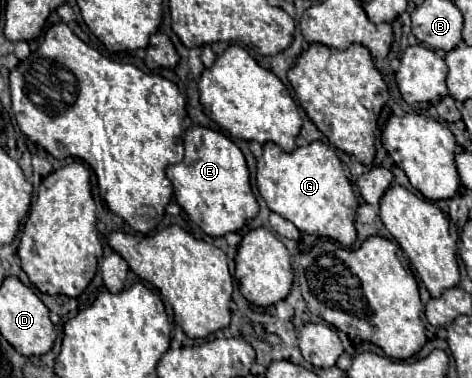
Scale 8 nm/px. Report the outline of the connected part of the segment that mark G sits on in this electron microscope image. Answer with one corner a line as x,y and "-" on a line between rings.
314,141
286,153
276,143
266,143
264,155
258,159
256,183
268,209
294,223
302,233
326,237
344,247
356,241
354,215
360,203
332,145

